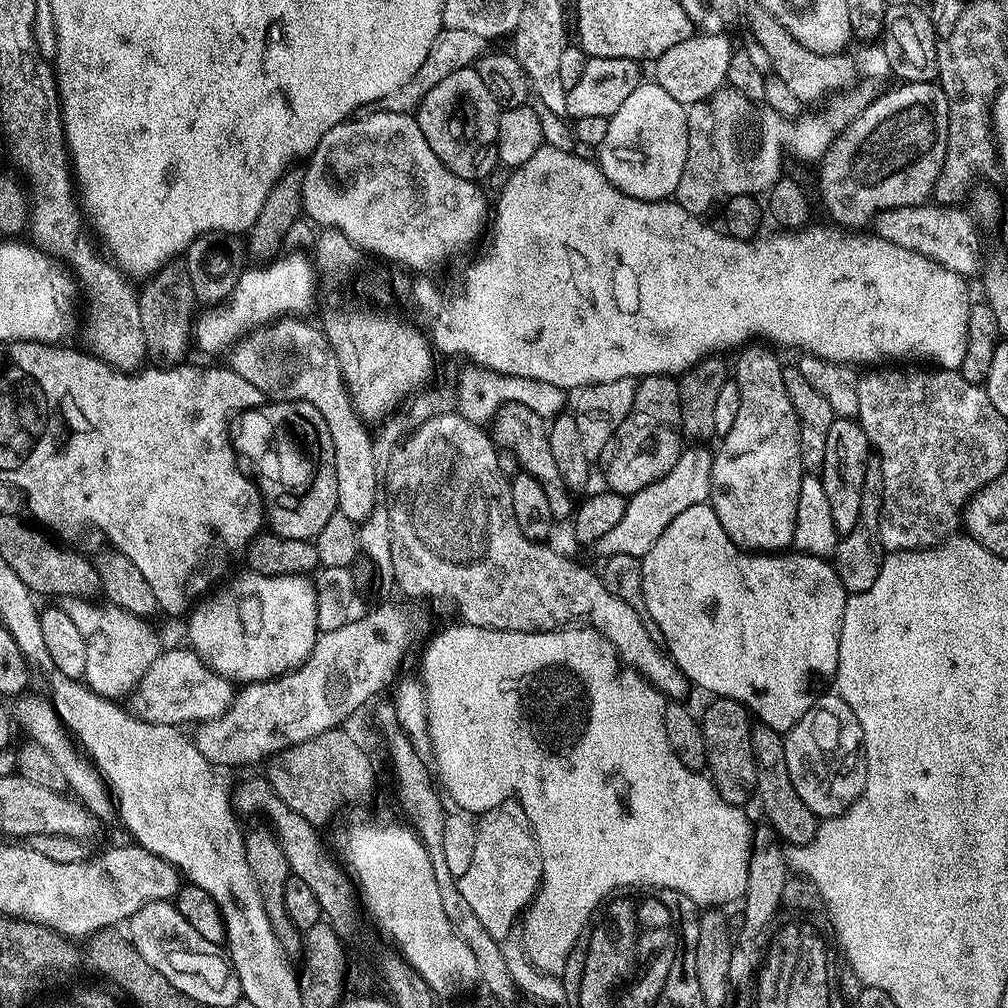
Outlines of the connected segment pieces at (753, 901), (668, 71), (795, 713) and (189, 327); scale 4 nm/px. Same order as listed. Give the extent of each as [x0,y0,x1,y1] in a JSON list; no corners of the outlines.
[[730,843,790,994],[654,34,735,106],[640,502,849,734],[138,259,198,366]]

